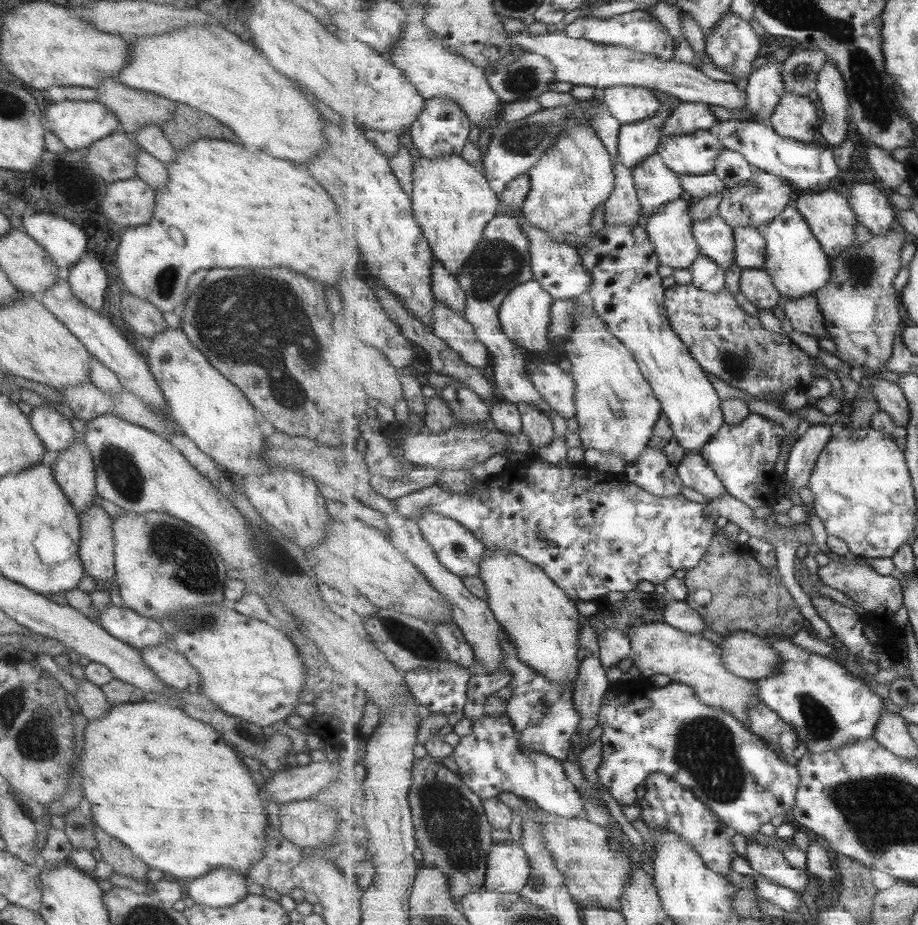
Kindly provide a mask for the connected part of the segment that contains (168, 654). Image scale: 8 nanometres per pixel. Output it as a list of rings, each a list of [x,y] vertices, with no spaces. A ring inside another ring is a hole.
[[[165,644],[141,648],[139,652],[143,662],[163,684],[189,694],[199,692],[197,669],[191,666],[180,652]]]

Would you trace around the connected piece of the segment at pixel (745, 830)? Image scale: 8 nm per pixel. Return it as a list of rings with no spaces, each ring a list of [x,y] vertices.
[[[627,680],[611,684],[600,710],[600,726],[603,728],[603,760],[599,766],[598,780],[621,806],[631,806],[637,799],[634,788],[641,786],[651,773],[665,773],[683,786],[689,787],[697,798],[705,801],[719,818],[747,840],[747,860],[757,873],[763,874],[775,884],[791,888],[797,893],[807,890],[809,884],[819,884],[805,869],[795,868],[783,851],[773,846],[761,846],[755,836],[761,826],[775,816],[794,810],[796,794],[802,781],[797,763],[789,765],[779,754],[772,751],[761,736],[747,730],[747,726],[730,712],[707,706],[691,687],[671,682],[663,688],[649,686],[643,690]]]

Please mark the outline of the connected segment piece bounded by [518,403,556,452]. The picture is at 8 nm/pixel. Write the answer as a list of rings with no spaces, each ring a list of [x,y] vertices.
[[[521,403],[518,406],[522,416],[522,430],[529,437],[533,445],[533,452],[538,448],[549,446],[556,437],[549,414],[527,403]]]

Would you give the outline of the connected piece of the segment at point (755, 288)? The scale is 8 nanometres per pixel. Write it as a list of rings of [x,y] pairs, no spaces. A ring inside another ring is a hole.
[[[765,268],[744,269],[741,292],[757,308],[771,310],[783,302],[783,296],[774,285],[772,275]]]

